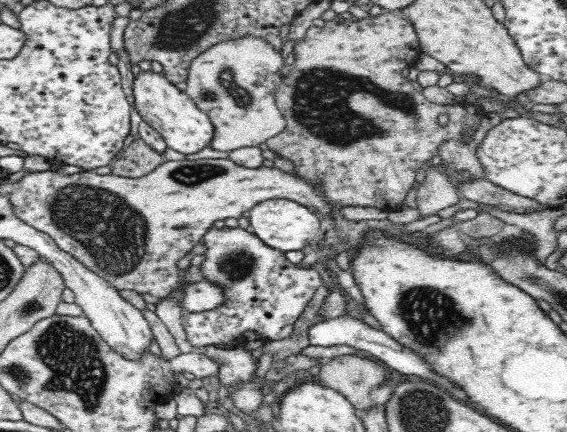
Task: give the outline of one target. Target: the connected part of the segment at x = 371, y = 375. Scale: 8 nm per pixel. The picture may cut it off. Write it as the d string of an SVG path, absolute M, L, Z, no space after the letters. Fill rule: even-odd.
M351 353L333 357L333 359L321 363L318 375L319 384L339 391L339 393L343 394L359 411L365 411L365 409L375 407L375 402L371 400L369 395L371 395L373 387L382 385L383 379L385 379L385 370L383 366L376 361Z

